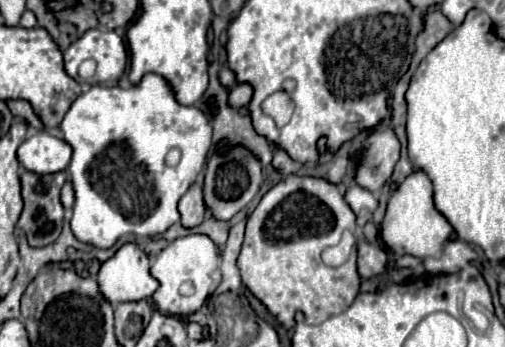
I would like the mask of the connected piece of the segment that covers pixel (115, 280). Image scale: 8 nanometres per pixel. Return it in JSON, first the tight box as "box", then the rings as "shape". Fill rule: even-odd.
{"box":[97,243,159,305],"shape":[[[125,243],[121,249],[115,251],[115,255],[111,259],[101,263],[101,269],[97,273],[99,291],[111,305],[125,303],[125,301],[149,299],[159,289],[159,281],[151,277],[149,269],[151,269],[151,265],[149,265],[147,253],[137,243]]]}

